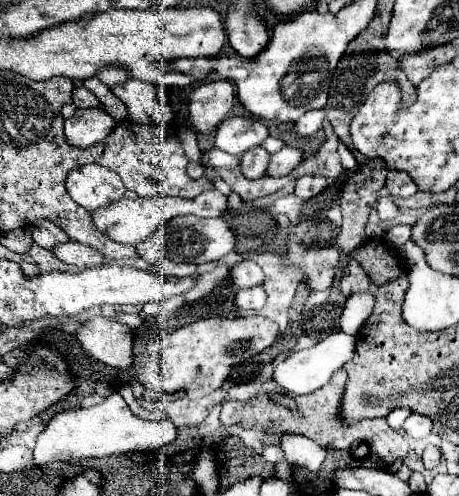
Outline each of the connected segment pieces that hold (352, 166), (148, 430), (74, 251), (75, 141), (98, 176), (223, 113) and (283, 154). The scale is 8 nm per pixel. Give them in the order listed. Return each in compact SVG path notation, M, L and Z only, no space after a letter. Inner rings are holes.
M340 144L340 158L342 158L342 166L344 166L346 170L350 170L350 172L358 172L358 170L360 170L360 164L358 164L358 160L354 158L354 154L352 154L346 146L342 146L342 144Z
M114 392L102 404L94 408L74 408L56 414L36 440L34 454L40 458L40 466L46 462L68 462L82 458L102 458L126 452L148 452L158 446L168 446L176 438L176 426L172 420L144 420L128 408L124 398Z
M74 240L64 242L64 244L56 244L52 248L52 252L54 252L54 256L58 260L62 260L62 262L66 262L70 266L76 266L80 270L104 264L104 258L98 252L94 252L94 248L90 248L86 244L78 244Z
M100 108L76 110L72 118L64 122L64 138L70 146L88 148L96 142L102 142L112 128L116 126L114 118Z
M90 164L72 170L66 176L66 190L86 210L100 208L102 204L110 204L120 200L126 192L120 176L104 166Z
M216 80L202 84L190 94L190 118L198 133L208 134L218 128L218 124L228 116L234 102L234 86L226 80Z
M282 146L278 152L270 154L270 164L266 174L272 178L288 176L302 162L302 152L292 146Z

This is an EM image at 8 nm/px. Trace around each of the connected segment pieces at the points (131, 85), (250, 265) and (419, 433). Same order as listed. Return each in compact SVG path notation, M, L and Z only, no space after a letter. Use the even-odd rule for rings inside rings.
M130 78L122 84L116 84L112 92L126 104L128 116L136 124L168 126L176 118L176 114L168 110L170 105L164 106L162 100L158 98L154 84Z
M244 260L244 262L238 262L238 264L230 270L230 280L232 280L232 286L234 286L236 290L252 288L252 286L262 284L264 272L262 272L262 268L260 268L256 262Z
M410 414L404 424L402 424L402 430L412 436L412 438L424 438L426 434L432 432L432 420L428 416L422 416L422 414Z

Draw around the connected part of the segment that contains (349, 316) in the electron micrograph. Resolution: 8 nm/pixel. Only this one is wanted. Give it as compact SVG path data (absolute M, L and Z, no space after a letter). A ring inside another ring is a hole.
M354 292L348 296L344 304L344 312L340 316L340 328L346 334L356 334L360 326L370 318L374 308L374 294L372 292Z

